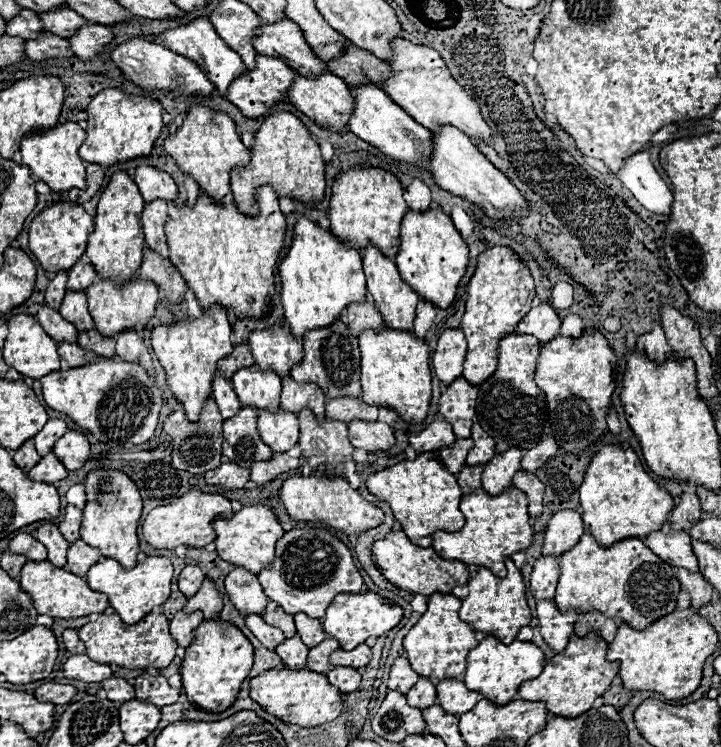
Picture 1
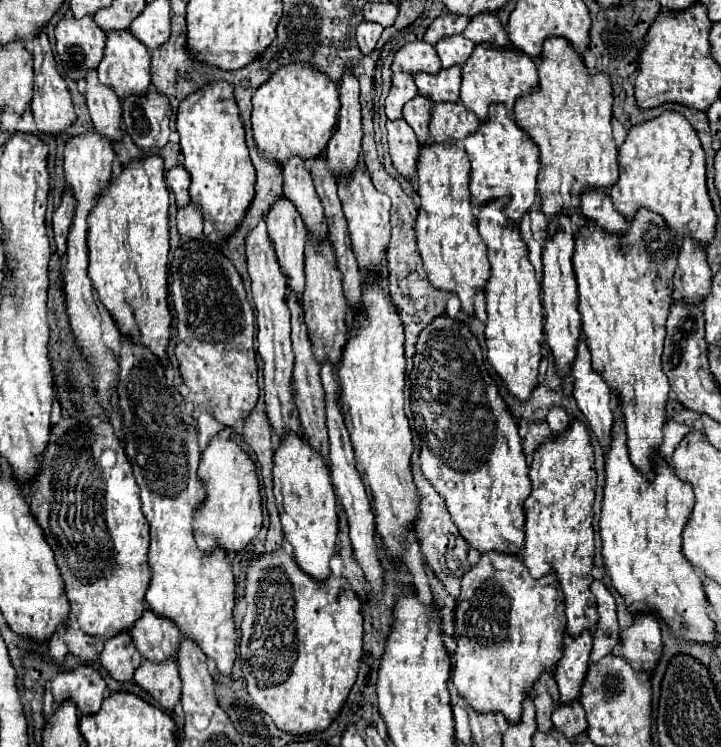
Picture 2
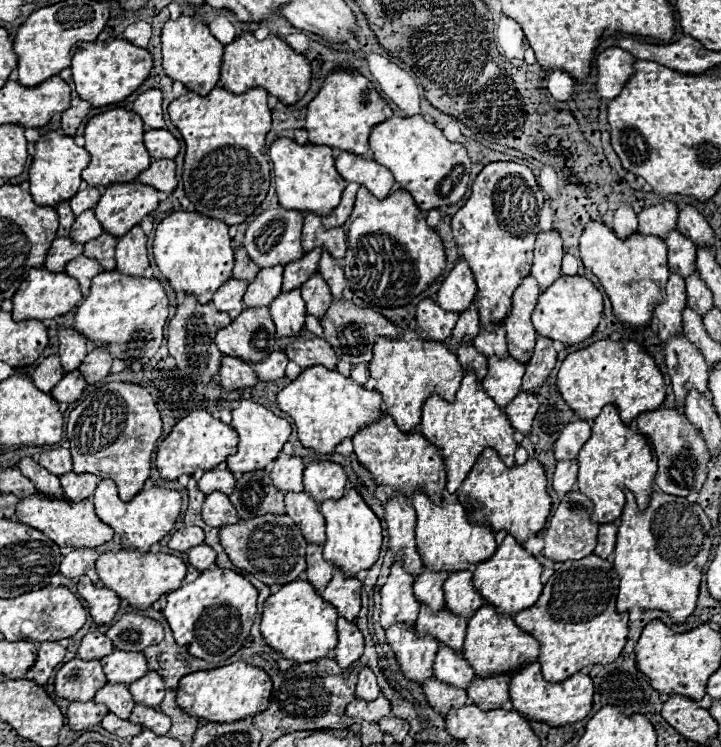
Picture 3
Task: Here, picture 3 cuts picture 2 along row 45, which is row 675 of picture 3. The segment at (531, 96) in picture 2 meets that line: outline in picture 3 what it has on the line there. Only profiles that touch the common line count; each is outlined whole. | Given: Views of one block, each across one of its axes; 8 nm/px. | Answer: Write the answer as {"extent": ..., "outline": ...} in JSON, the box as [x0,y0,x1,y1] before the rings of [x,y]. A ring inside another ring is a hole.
{"extent":[514,554,628,682],"outline":[[[590,554],[584,556],[582,560],[562,562],[560,570],[556,570],[544,584],[538,602],[532,608],[514,614],[514,622],[540,642],[538,662],[542,664],[542,674],[548,682],[566,680],[590,664],[610,664],[622,654],[622,648],[628,640],[628,612],[616,610],[614,606],[616,598],[612,598],[616,596],[616,592],[618,592],[618,574],[614,572],[612,562]]]}

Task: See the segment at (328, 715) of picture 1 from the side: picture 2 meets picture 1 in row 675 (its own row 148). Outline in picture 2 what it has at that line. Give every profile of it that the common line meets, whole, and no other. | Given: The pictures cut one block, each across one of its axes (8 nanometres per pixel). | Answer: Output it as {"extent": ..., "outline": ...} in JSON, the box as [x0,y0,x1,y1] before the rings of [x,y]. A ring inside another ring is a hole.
{"extent":[252,64,340,166],"outline":[[[286,64],[282,68],[278,68],[252,96],[252,132],[254,132],[254,140],[256,146],[260,148],[262,156],[266,158],[274,158],[278,160],[282,166],[286,164],[286,160],[294,154],[302,156],[302,158],[314,158],[320,152],[324,152],[332,130],[336,126],[338,120],[338,108],[340,108],[340,100],[338,100],[338,84],[326,76],[326,72],[314,68],[312,64]]]}

